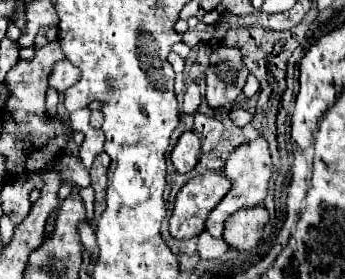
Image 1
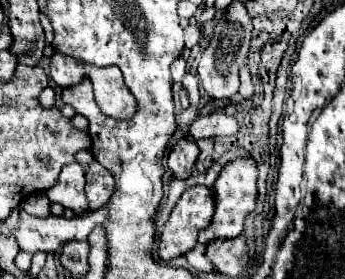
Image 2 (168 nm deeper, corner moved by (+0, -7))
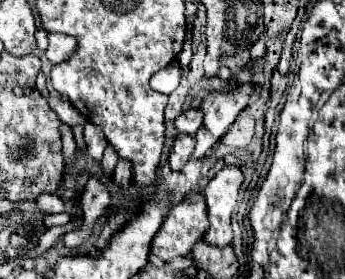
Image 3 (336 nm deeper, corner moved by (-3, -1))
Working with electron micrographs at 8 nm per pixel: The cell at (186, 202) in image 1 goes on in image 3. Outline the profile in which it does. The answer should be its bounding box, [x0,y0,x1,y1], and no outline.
[150,193,208,263]

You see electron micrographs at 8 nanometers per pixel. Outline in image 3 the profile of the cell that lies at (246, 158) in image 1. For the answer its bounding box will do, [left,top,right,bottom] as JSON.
[202,167,244,247]

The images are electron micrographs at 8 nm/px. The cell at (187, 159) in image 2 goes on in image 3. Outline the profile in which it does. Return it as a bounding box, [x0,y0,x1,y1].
[170,133,196,171]

